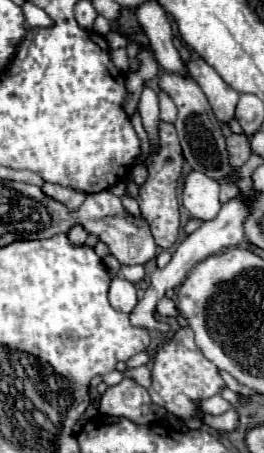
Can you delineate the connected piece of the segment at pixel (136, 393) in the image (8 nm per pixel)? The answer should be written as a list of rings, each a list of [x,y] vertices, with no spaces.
[[[123,378],[117,386],[109,386],[101,396],[101,414],[125,416],[135,424],[151,424],[155,420],[149,392],[133,378]]]

